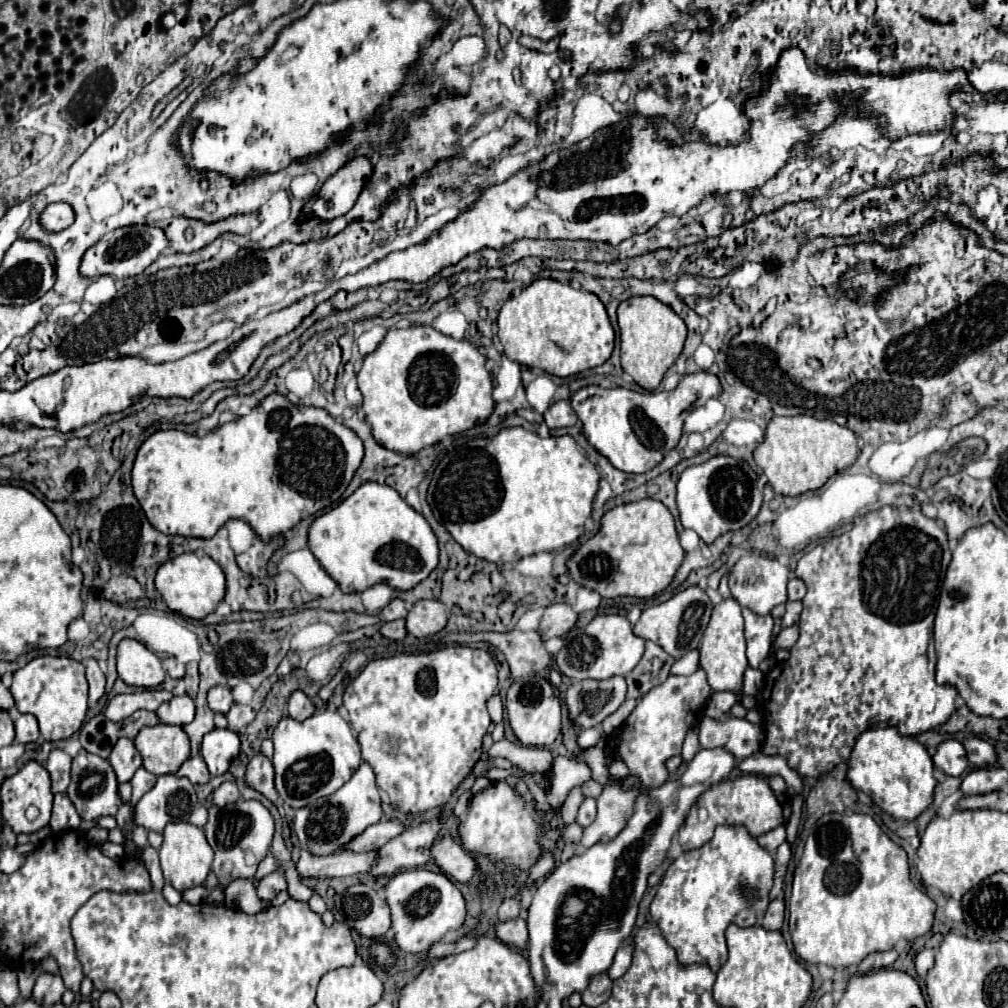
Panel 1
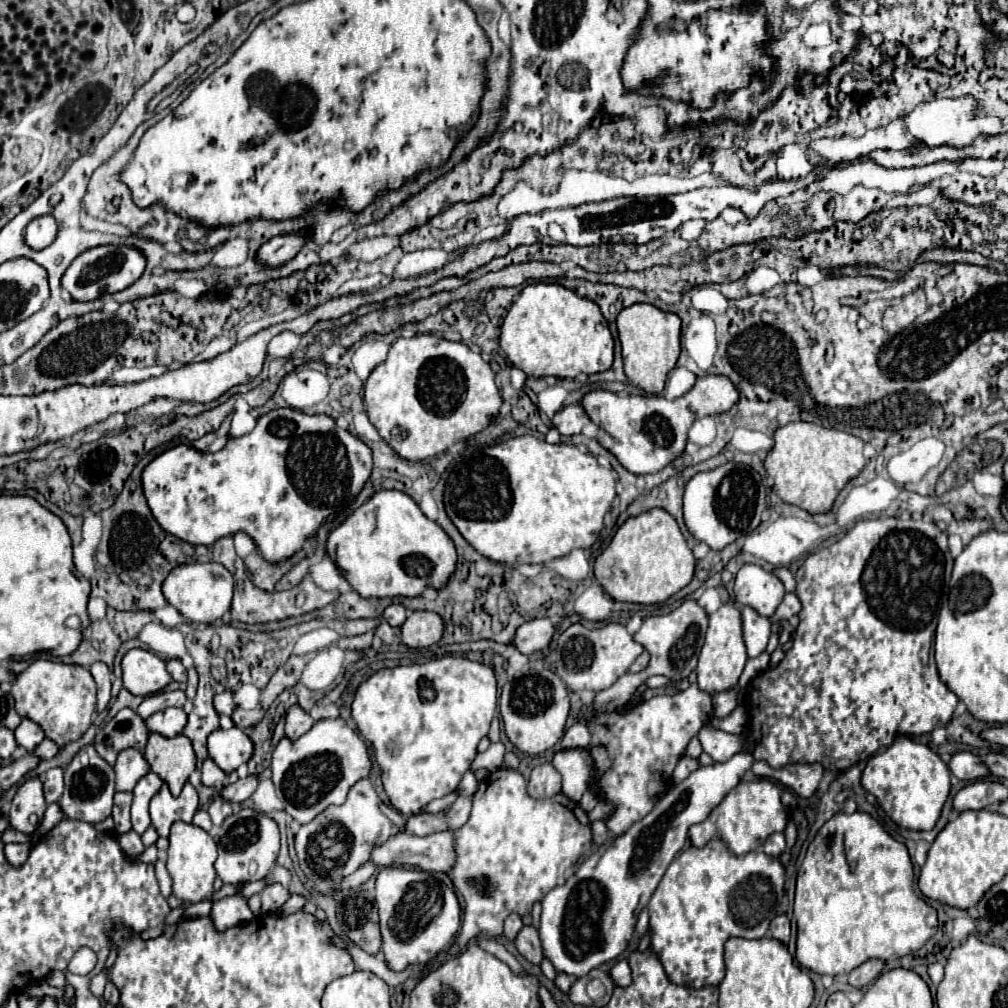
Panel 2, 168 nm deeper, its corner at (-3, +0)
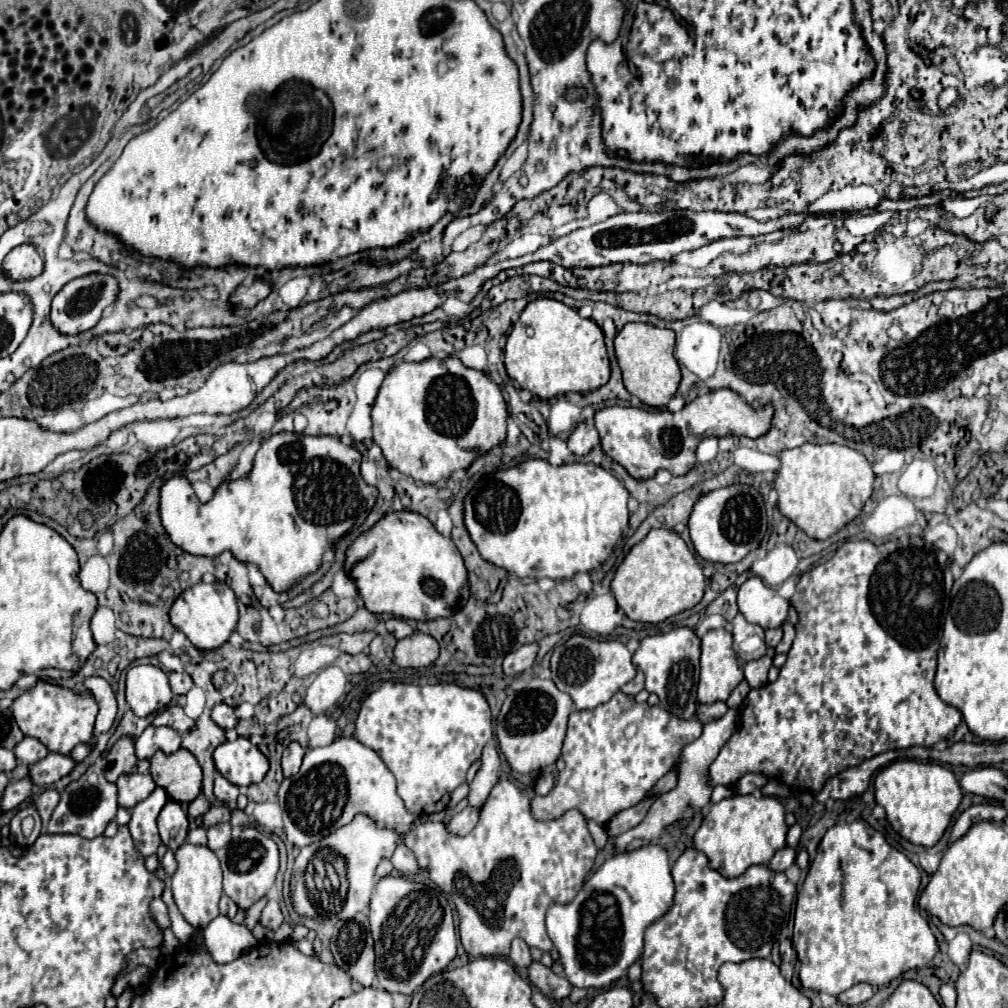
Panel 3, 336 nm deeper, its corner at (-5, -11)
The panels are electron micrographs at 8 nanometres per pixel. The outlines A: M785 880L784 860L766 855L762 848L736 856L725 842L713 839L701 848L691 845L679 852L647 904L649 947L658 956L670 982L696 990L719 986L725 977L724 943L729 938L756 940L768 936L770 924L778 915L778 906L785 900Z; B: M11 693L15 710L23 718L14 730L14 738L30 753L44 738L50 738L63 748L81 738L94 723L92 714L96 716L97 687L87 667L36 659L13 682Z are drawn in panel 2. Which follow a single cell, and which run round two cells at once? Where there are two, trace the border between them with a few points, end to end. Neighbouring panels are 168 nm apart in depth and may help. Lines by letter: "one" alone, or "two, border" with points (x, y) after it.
A: one
B: two, border (23, 719), (25, 717), (31, 719), (42, 730), (45, 737)

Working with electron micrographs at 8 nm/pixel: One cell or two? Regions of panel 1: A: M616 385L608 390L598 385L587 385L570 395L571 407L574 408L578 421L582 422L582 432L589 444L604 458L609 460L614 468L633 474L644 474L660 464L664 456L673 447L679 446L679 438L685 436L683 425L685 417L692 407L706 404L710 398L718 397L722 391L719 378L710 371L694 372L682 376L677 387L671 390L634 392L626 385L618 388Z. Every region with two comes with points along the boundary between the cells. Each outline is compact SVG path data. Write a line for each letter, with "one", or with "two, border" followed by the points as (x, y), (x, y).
A: one

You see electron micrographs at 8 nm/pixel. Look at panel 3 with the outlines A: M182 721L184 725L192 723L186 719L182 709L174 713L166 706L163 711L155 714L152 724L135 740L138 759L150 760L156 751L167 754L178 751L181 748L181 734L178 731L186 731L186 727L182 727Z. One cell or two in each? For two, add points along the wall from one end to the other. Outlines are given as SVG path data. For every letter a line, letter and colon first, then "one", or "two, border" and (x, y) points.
A: two, border (151, 724), (156, 726), (172, 726), (177, 731)

